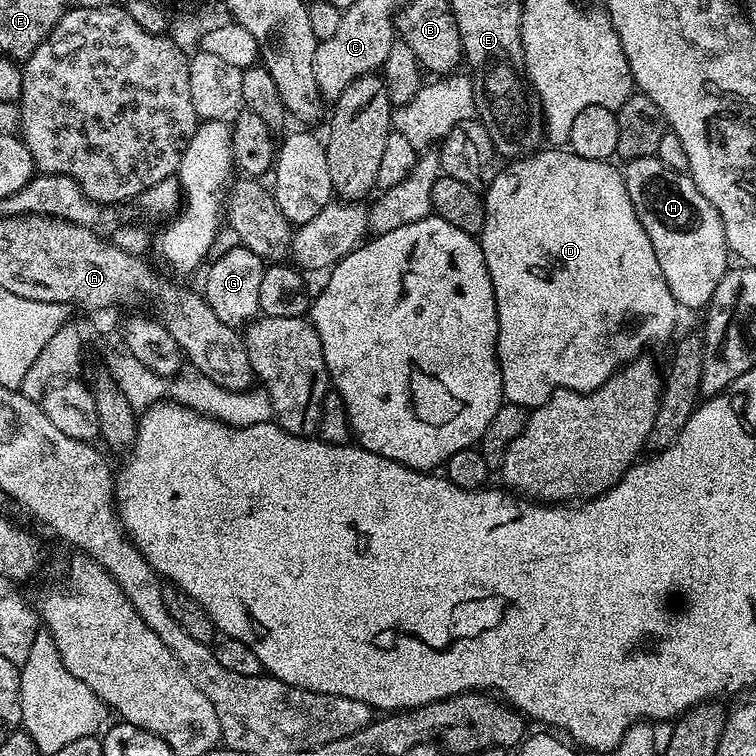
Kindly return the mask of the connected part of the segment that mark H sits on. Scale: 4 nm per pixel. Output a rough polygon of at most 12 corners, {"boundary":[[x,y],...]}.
{"boundary":[[627,161],[626,194],[681,309],[730,267],[718,210],[687,172]]}

